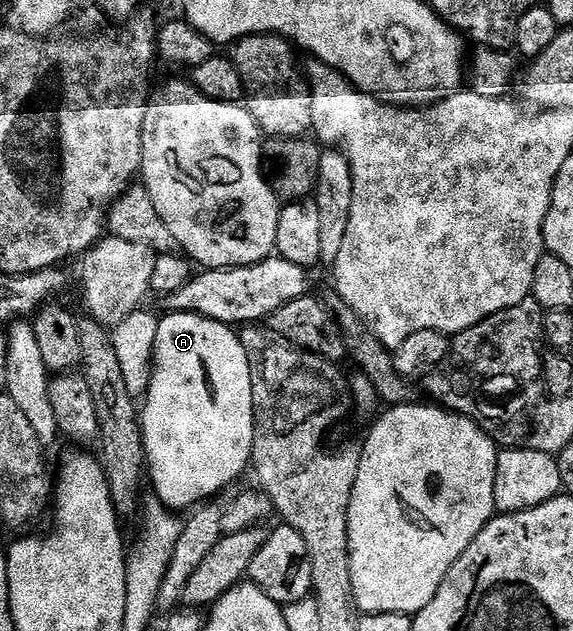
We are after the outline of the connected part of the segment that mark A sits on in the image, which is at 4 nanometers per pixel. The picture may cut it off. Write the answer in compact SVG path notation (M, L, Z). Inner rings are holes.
M186 311L166 314L158 325L158 339L154 345L152 379L147 398L143 403L143 426L145 428L145 454L147 467L151 472L151 483L157 486L156 496L166 507L181 513L184 507L196 508L204 504L212 495L229 487L250 466L253 457L253 437L255 434L255 408L253 405L253 363L246 344L241 342L240 334L230 324L208 319L205 315L192 315Z

